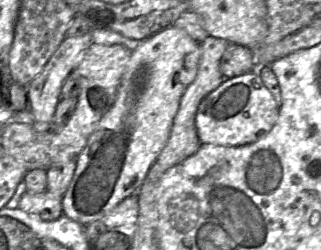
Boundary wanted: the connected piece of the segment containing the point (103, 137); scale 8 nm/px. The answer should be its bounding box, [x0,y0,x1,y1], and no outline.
[62,25,200,226]

